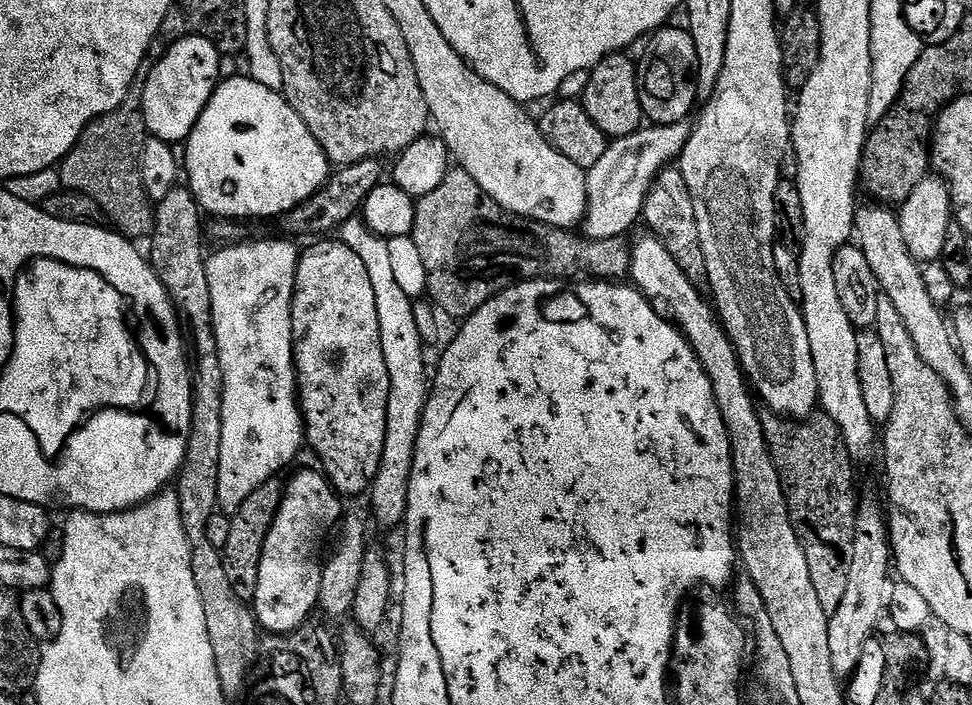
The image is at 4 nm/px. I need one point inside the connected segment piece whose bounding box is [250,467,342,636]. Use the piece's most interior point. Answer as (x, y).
(289, 576)

